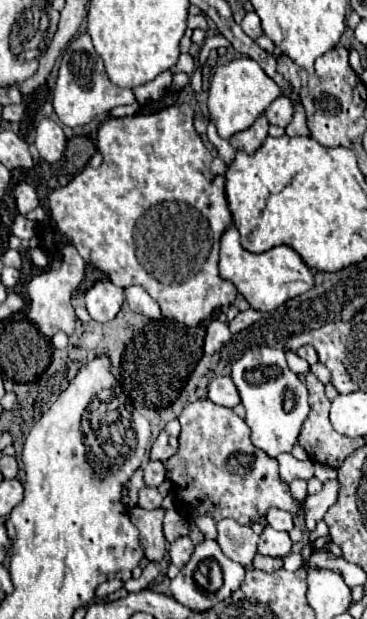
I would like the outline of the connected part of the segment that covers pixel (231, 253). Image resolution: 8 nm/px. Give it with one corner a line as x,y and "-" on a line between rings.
234,226
226,228
226,232
222,234
218,266
220,266
220,276
224,280
230,280
236,286
236,290
248,300
248,304
260,312
276,310
286,300
300,296
314,286
312,270
290,246
274,246
268,252
260,254
248,252
240,246
240,234

